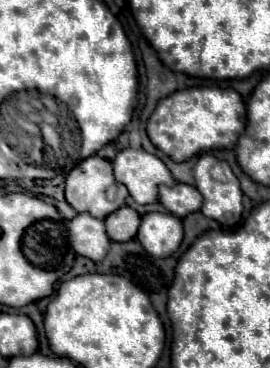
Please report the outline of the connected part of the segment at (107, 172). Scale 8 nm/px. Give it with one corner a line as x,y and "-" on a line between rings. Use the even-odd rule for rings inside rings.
92,156
82,160
78,166
70,170
66,176
66,200
76,212
90,212
94,218
106,218
120,206
124,206
124,200
128,196
128,188
120,186
112,174
112,164
100,156

